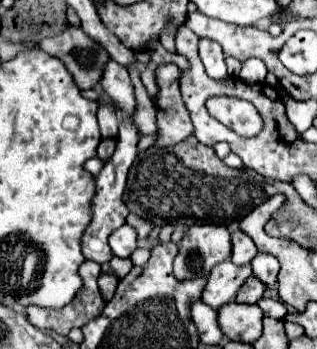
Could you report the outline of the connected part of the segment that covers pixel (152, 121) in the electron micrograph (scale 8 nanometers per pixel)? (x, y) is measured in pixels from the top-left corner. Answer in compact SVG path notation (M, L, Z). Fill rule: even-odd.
M134 63L134 67L128 67L134 91L136 91L136 113L132 115L132 121L138 127L140 135L154 135L156 133L156 113L152 99L146 93L146 87L140 81L140 65Z

